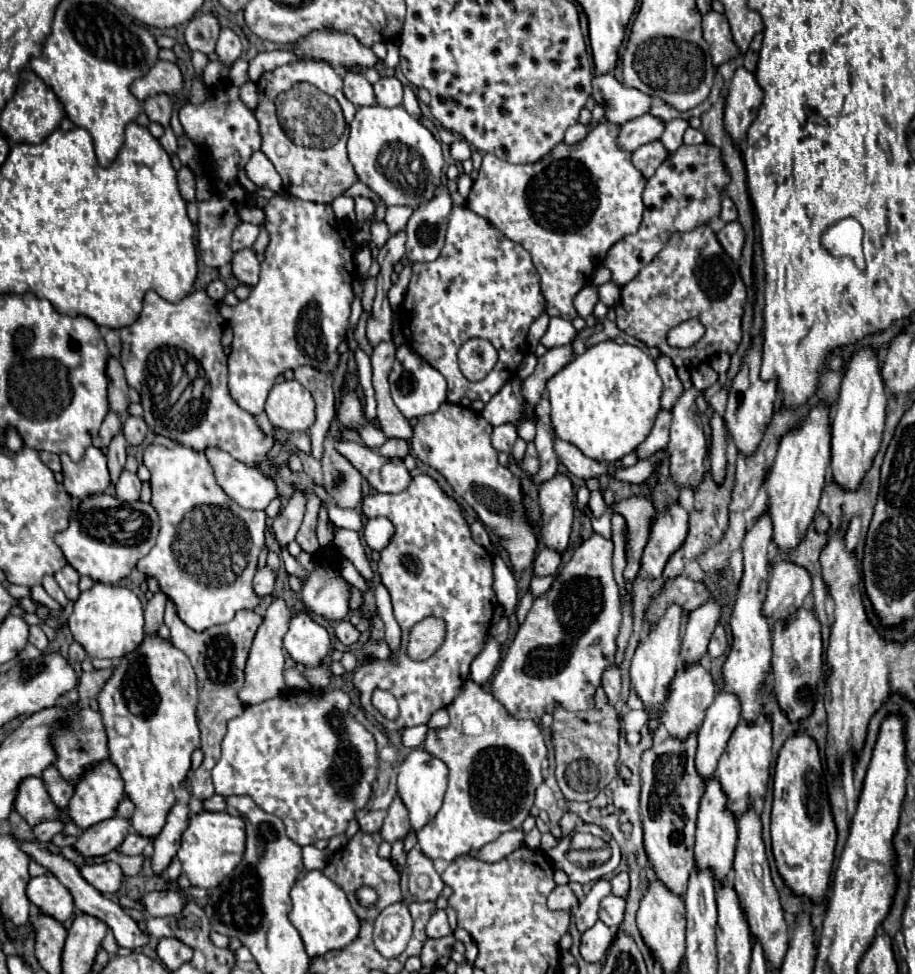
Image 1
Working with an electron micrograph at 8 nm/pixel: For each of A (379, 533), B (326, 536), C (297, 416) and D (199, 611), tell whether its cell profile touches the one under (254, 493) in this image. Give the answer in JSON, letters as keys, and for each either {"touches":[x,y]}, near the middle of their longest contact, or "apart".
{"A":"apart","B":"apart","C":"apart","D":{"touches":[225,490]}}

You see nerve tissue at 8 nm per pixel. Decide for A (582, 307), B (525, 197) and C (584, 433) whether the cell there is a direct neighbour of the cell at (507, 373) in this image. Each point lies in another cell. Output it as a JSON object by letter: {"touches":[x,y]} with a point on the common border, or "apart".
{"A":"apart","B":{"touches":[515,242]},"C":"apart"}

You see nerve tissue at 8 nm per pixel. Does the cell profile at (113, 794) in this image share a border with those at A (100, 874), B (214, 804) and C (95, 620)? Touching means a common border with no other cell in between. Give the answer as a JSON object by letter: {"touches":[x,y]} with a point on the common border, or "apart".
{"A":"apart","B":"apart","C":"apart"}

